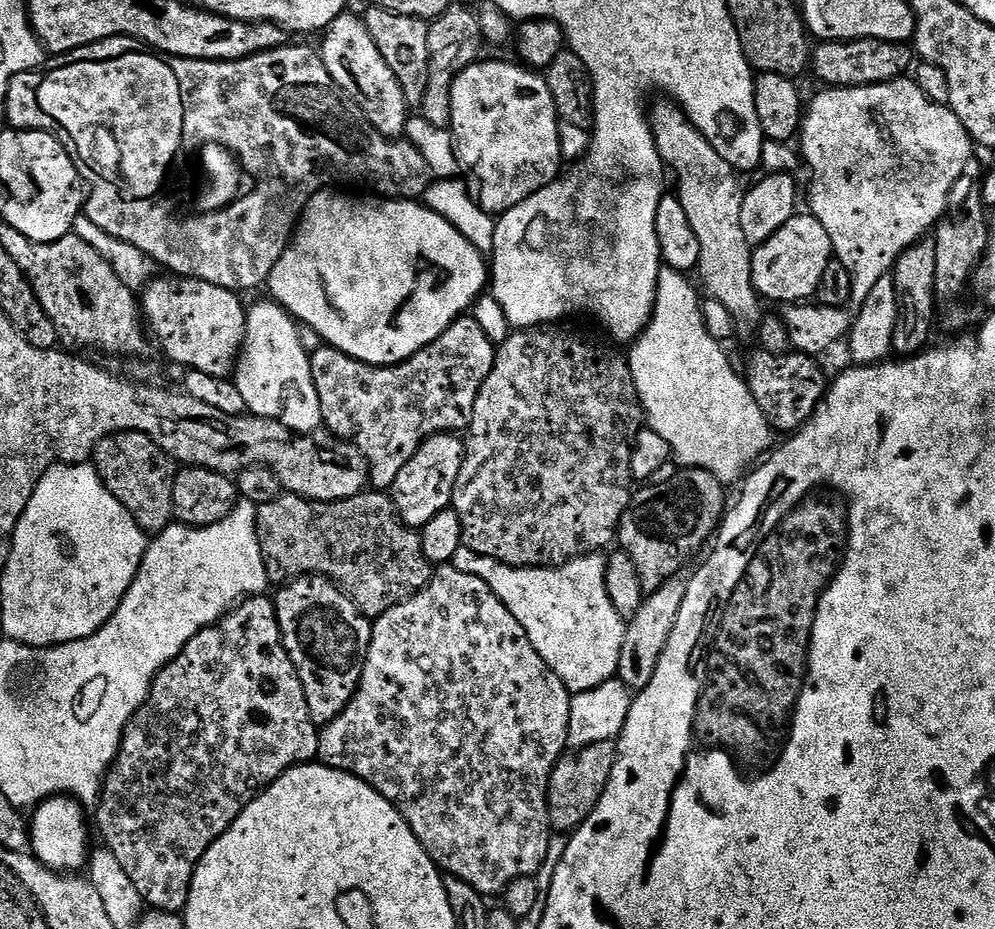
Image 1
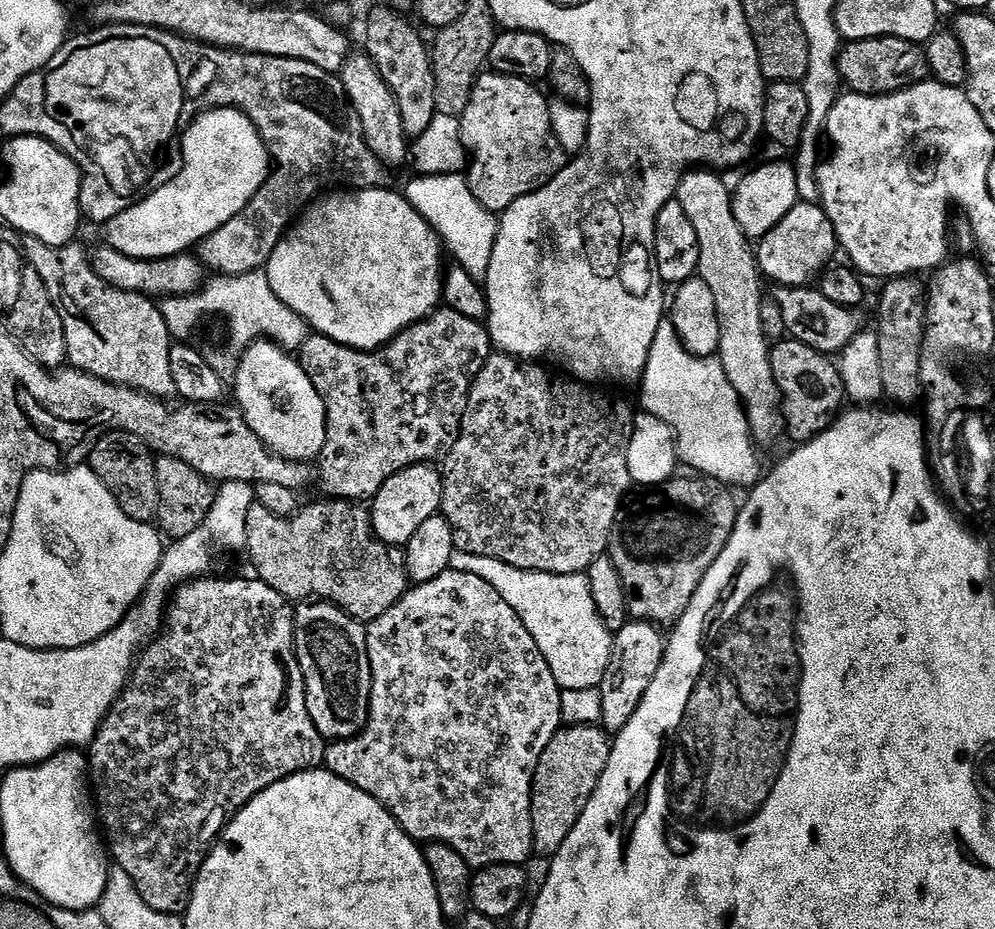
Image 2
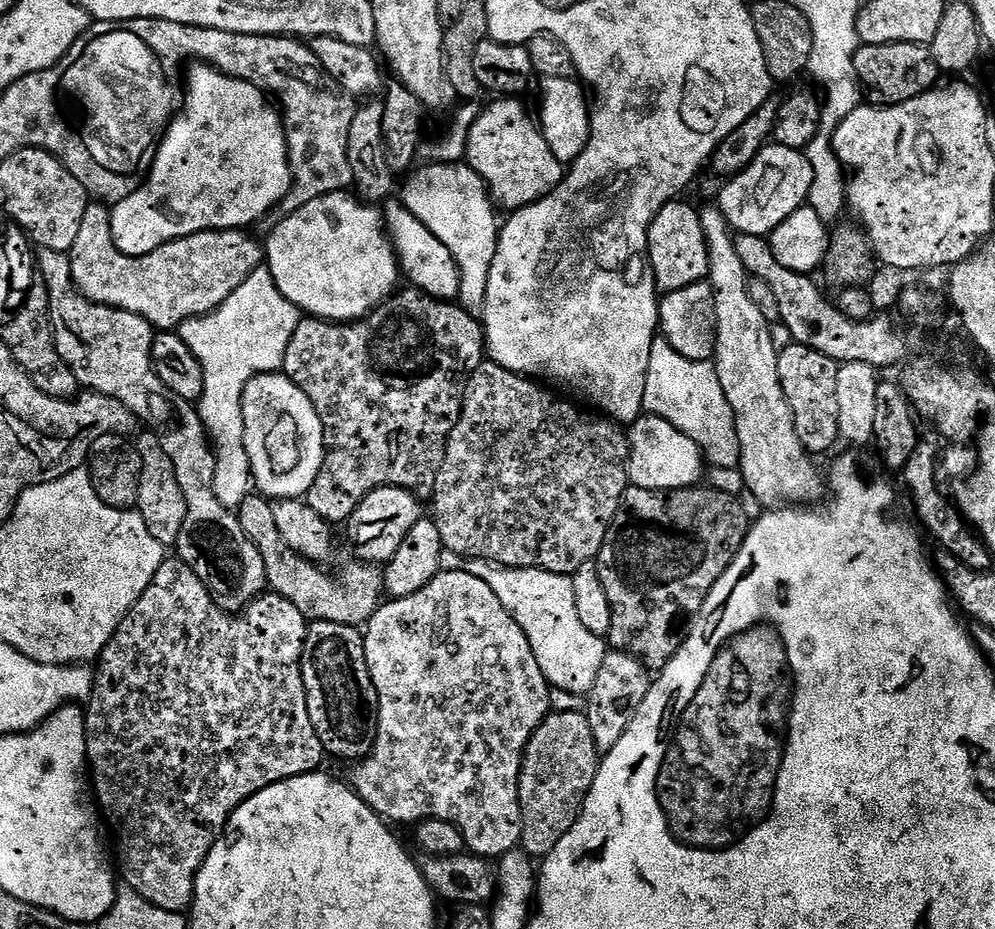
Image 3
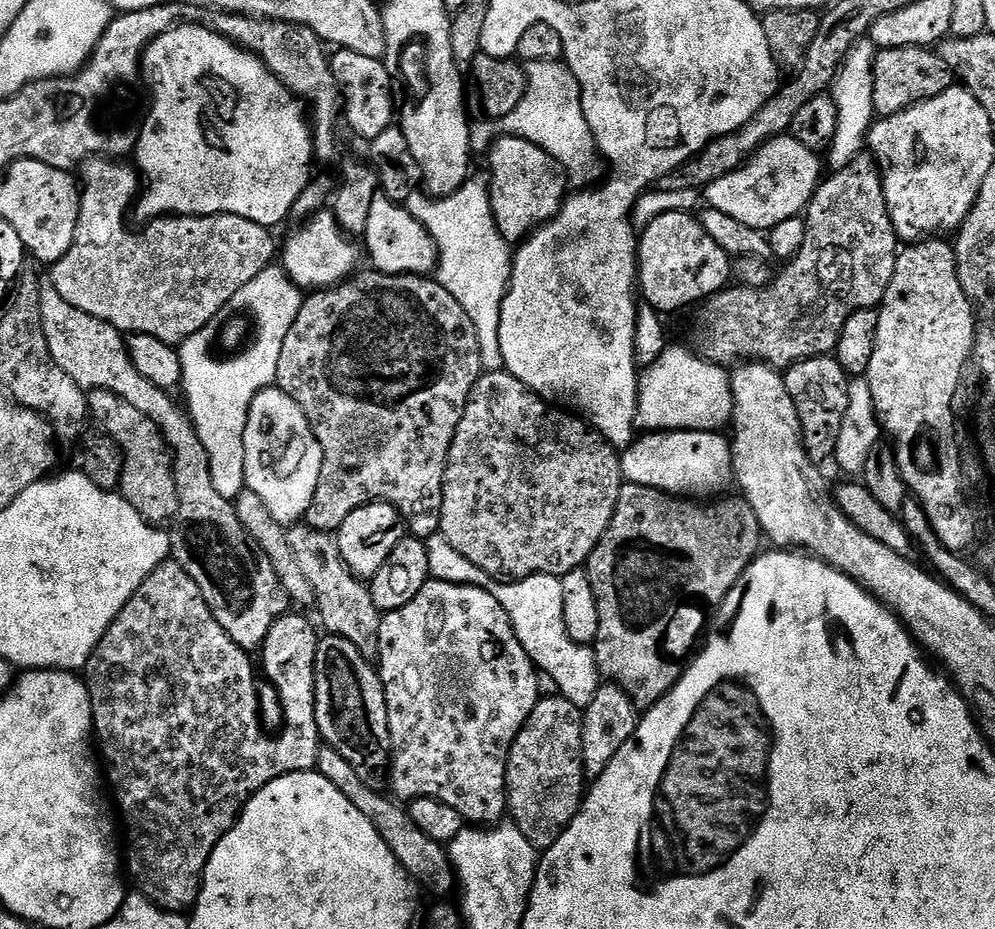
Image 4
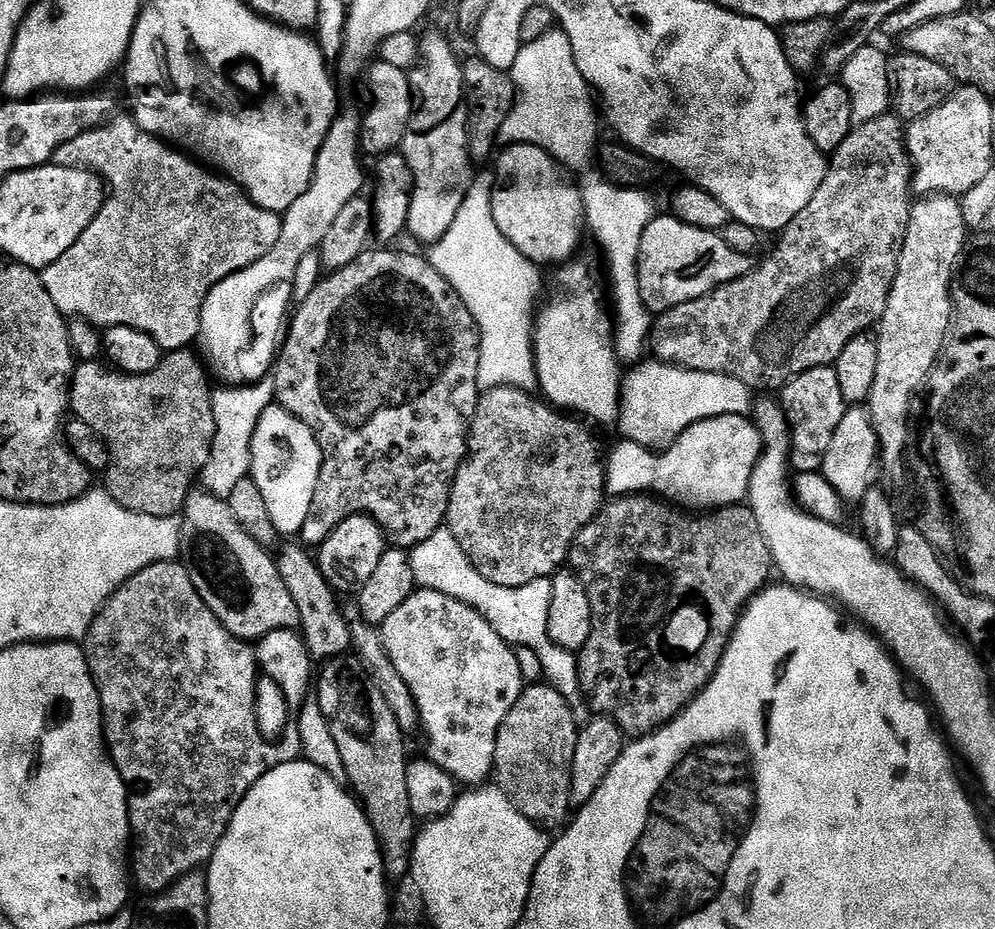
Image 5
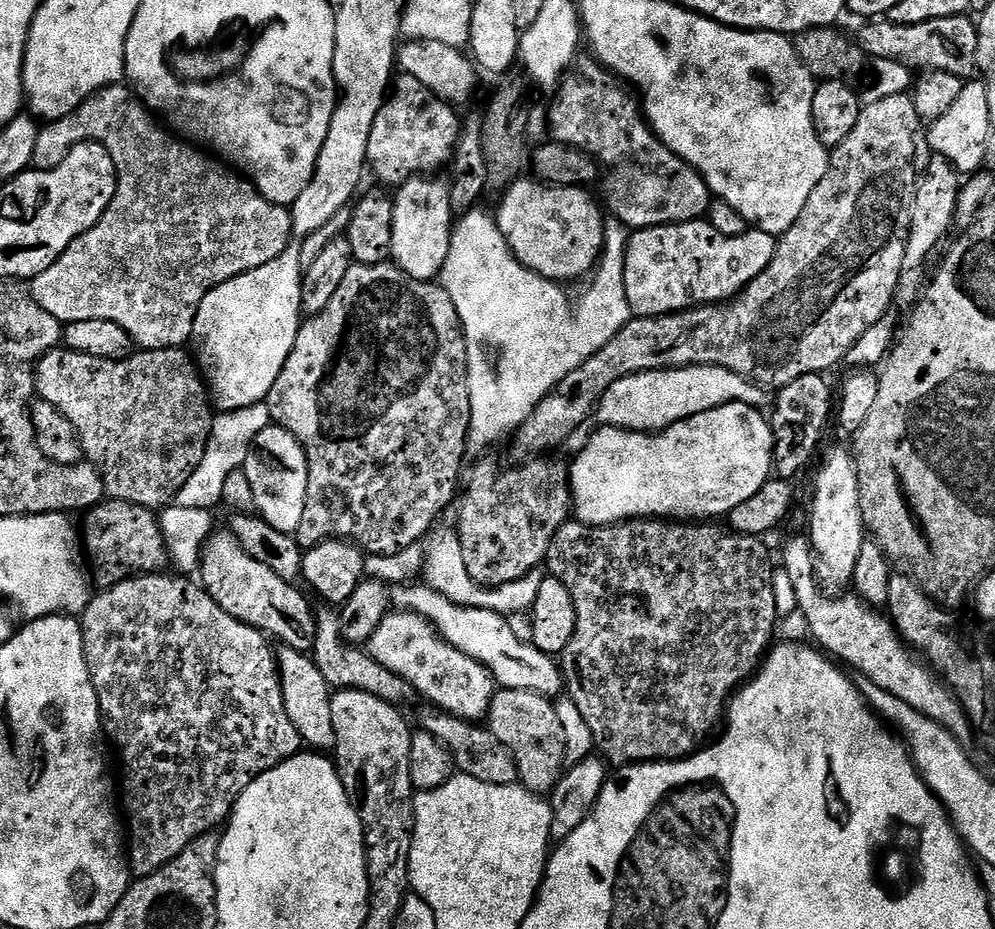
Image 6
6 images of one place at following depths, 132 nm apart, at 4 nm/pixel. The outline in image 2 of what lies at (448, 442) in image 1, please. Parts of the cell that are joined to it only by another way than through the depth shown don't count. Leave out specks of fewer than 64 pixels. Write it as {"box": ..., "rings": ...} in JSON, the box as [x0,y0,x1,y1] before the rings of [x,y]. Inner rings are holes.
{"box":[370,464,443,546],"rings":[[[415,464],[394,474],[370,501],[372,533],[376,539],[389,546],[407,546],[418,526],[440,512],[443,485],[441,469],[432,464]]]}

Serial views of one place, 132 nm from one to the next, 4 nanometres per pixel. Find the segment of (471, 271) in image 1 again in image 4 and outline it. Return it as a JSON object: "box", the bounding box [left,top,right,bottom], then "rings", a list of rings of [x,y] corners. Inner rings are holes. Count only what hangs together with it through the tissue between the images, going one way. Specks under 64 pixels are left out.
{"box":[282,210,362,290],"rings":[[[321,210],[315,216],[307,217],[304,224],[288,241],[282,244],[282,267],[291,280],[295,282],[301,290],[319,290],[321,288],[332,288],[335,284],[342,284],[357,271],[362,252],[356,249],[357,241],[349,233],[340,228],[340,223],[336,221],[336,213],[332,210]]]}

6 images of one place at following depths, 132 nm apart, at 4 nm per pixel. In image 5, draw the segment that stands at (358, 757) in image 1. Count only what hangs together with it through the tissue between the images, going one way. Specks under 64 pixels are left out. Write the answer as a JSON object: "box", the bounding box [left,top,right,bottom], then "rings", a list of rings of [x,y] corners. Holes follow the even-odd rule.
{"box":[379,590,526,785],"rings":[[[427,590],[413,592],[410,598],[406,598],[406,602],[402,602],[402,606],[398,606],[398,610],[394,610],[394,614],[390,614],[390,618],[386,618],[384,624],[379,625],[379,629],[386,650],[390,654],[390,662],[394,662],[397,674],[402,678],[402,682],[406,682],[406,686],[410,690],[410,694],[418,708],[420,728],[422,733],[424,732],[425,738],[428,739],[427,759],[432,760],[446,774],[452,776],[457,785],[483,785],[493,775],[493,768],[495,766],[495,739],[498,738],[502,722],[506,722],[506,714],[510,714],[510,709],[514,707],[514,702],[518,702],[518,698],[524,693],[526,687],[524,672],[520,669],[519,658],[516,657],[518,655],[517,649],[513,645],[506,643],[498,634],[498,630],[494,630],[494,626],[490,626],[490,622],[486,622],[486,618],[482,614],[478,614],[470,606],[466,606],[462,602],[458,602],[441,592],[430,592]]]}

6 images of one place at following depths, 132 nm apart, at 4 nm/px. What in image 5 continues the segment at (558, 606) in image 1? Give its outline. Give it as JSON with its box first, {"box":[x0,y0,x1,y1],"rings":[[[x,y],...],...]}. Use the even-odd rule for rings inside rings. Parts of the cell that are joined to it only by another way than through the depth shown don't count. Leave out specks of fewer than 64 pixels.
{"box":[410,526,586,714],"rings":[[[442,526],[434,534],[430,534],[430,538],[426,538],[426,542],[422,542],[411,549],[410,555],[414,578],[421,589],[430,592],[441,592],[466,606],[470,606],[478,614],[482,614],[486,618],[486,622],[490,622],[490,626],[494,626],[494,630],[498,630],[498,634],[506,643],[520,650],[529,648],[536,655],[536,660],[540,663],[541,670],[544,671],[543,679],[551,684],[553,688],[556,688],[558,694],[562,694],[562,698],[566,698],[566,702],[572,707],[573,712],[580,714],[583,713],[582,710],[585,711],[586,704],[580,695],[580,679],[576,670],[577,657],[573,653],[559,648],[548,634],[551,579],[535,580],[526,586],[507,588],[482,578],[482,574],[478,574],[478,570],[474,570],[470,558],[466,558],[466,554],[458,546],[458,538],[454,538],[454,534],[446,526]]]}

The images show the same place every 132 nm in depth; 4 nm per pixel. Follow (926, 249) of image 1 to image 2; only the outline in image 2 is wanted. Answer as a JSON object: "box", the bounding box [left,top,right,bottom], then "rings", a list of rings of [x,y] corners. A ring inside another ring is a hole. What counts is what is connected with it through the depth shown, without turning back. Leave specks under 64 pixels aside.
{"box":[875,275,928,406],"rings":[[[915,275],[898,276],[887,281],[888,284],[880,292],[880,328],[875,329],[878,338],[878,355],[882,370],[883,399],[896,406],[912,406],[922,396],[922,362],[920,361],[920,347],[924,341],[924,315],[928,309],[928,294],[923,279]]]}

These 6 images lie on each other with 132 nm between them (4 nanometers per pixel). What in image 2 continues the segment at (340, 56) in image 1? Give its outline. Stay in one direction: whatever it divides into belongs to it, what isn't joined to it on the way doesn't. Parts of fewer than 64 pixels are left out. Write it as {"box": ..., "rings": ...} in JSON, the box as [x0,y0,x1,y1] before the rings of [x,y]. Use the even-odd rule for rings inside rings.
{"box":[338,54,410,165],"rings":[[[366,54],[359,55],[349,55],[338,75],[344,84],[352,109],[356,111],[356,117],[360,120],[364,142],[377,160],[385,165],[405,163],[409,159],[410,140],[402,130],[402,116],[398,114],[398,102],[386,86],[386,82],[382,82],[382,76],[378,74],[370,57]]]}

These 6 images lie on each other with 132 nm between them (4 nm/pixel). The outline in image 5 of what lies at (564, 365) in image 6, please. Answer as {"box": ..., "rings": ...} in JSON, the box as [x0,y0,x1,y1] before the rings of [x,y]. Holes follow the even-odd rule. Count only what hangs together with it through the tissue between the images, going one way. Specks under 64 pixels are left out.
{"box":[426,171,658,390],"rings":[[[595,171],[584,172],[580,180],[578,179],[580,197],[584,203],[584,219],[587,231],[596,239],[596,244],[608,263],[607,283],[609,280],[620,291],[616,296],[617,313],[614,316],[614,347],[617,357],[625,365],[635,366],[645,359],[648,335],[652,333],[654,323],[653,313],[642,302],[638,286],[638,254],[642,246],[642,234],[646,234],[646,226],[650,226],[650,222],[656,219],[658,209],[655,202],[648,197],[647,191],[622,188],[607,179],[603,171]],[[480,176],[471,181],[468,193],[462,202],[458,214],[454,214],[454,223],[450,230],[436,244],[431,245],[426,258],[450,282],[452,289],[460,295],[462,302],[470,310],[474,322],[480,331],[480,357],[478,358],[478,386],[481,390],[490,388],[521,388],[532,390],[536,383],[536,360],[532,354],[532,329],[534,327],[534,309],[540,296],[540,272],[537,265],[532,264],[506,238],[502,238],[502,230],[494,222],[492,213],[493,177]]]}

